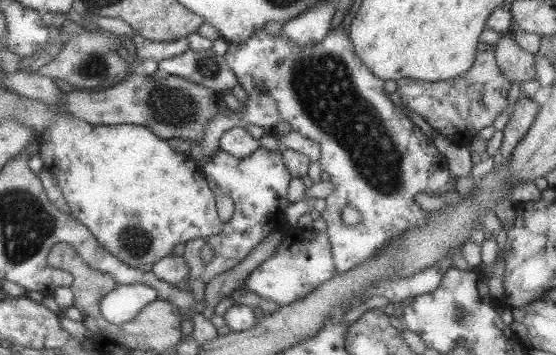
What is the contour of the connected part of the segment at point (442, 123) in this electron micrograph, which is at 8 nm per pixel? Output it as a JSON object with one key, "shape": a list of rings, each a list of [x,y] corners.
{"shape":[[[479,43],[475,67],[458,77],[443,81],[401,79],[396,81],[396,92],[405,108],[421,116],[433,130],[451,141],[454,134],[473,137],[502,111],[508,110],[507,91],[510,82],[500,73],[493,53],[494,45]]]}

